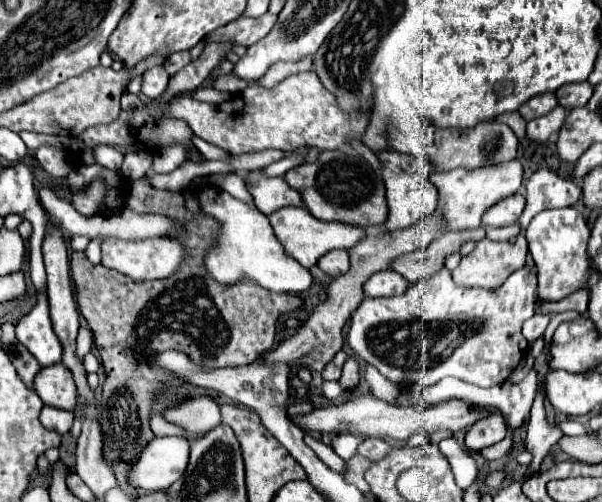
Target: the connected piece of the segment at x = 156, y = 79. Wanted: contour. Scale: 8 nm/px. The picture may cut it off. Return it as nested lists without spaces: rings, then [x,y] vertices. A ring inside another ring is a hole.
[[[157,65],[149,71],[145,71],[143,75],[143,93],[151,99],[157,99],[165,89],[167,89],[167,83],[169,83],[169,73],[165,71],[163,65]]]

